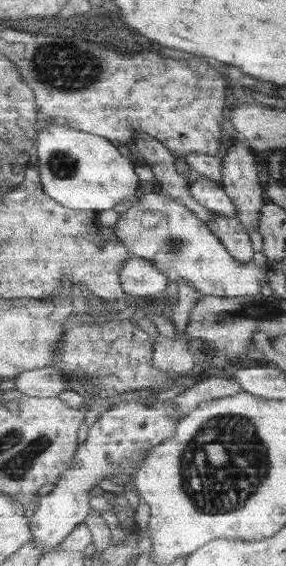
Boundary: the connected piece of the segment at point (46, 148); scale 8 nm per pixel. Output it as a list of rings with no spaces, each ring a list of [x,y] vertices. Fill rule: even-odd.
[[[69,126],[40,129],[39,170],[46,191],[75,210],[113,210],[141,188],[136,160],[125,158],[119,148],[97,134]]]

